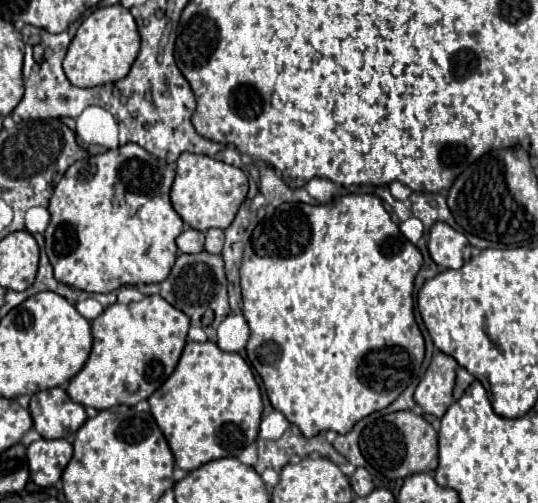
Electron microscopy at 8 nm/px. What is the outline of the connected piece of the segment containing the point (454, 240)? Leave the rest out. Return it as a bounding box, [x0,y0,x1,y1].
[430,222,468,268]

